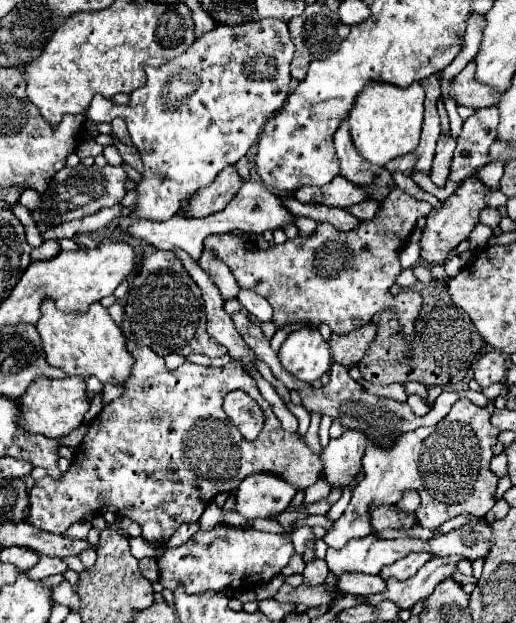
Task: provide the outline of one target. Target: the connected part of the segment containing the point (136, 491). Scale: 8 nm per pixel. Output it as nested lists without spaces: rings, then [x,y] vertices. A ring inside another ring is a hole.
[[[136,342],[126,344],[128,352],[134,358],[132,376],[124,386],[124,394],[102,408],[102,412],[94,418],[86,432],[86,440],[76,448],[74,460],[70,470],[58,478],[50,480],[50,476],[38,480],[30,490],[30,516],[28,522],[44,532],[64,534],[72,524],[82,522],[84,516],[106,514],[112,512],[120,518],[130,518],[140,524],[142,538],[152,546],[158,548],[160,542],[168,542],[170,536],[184,524],[196,522],[204,512],[204,504],[212,500],[218,492],[234,492],[238,484],[256,472],[272,472],[288,478],[296,490],[306,490],[318,480],[322,470],[322,458],[312,452],[300,434],[292,434],[282,430],[280,420],[270,410],[268,402],[260,396],[252,378],[240,368],[238,362],[230,362],[222,368],[206,368],[198,364],[184,362],[176,370],[168,370],[164,366],[164,358],[152,352],[148,346],[140,346]],[[232,390],[244,390],[264,412],[264,426],[256,440],[248,442],[236,430],[236,426],[228,426],[228,438],[232,438],[232,470],[218,470],[218,434],[216,428],[198,428],[196,422],[224,422],[226,414],[222,410],[222,400]]]

